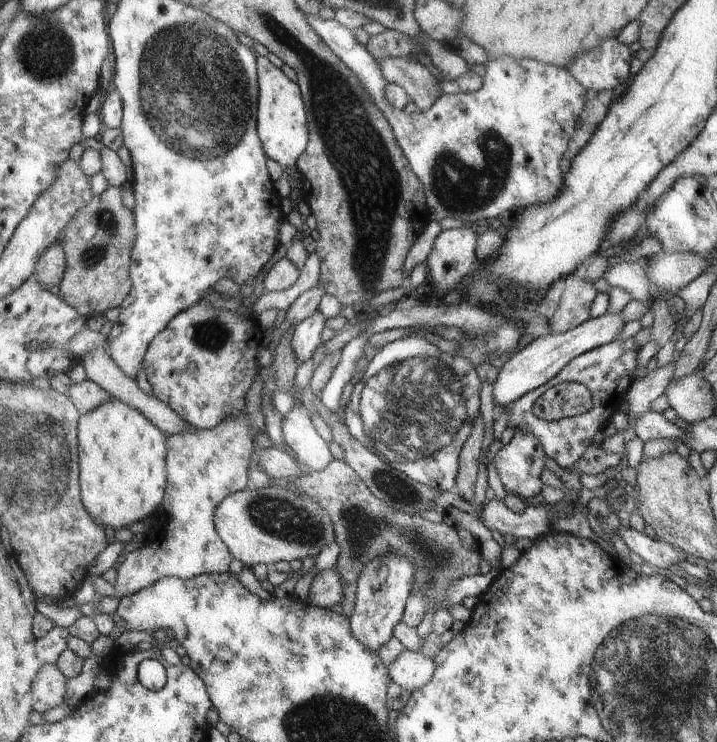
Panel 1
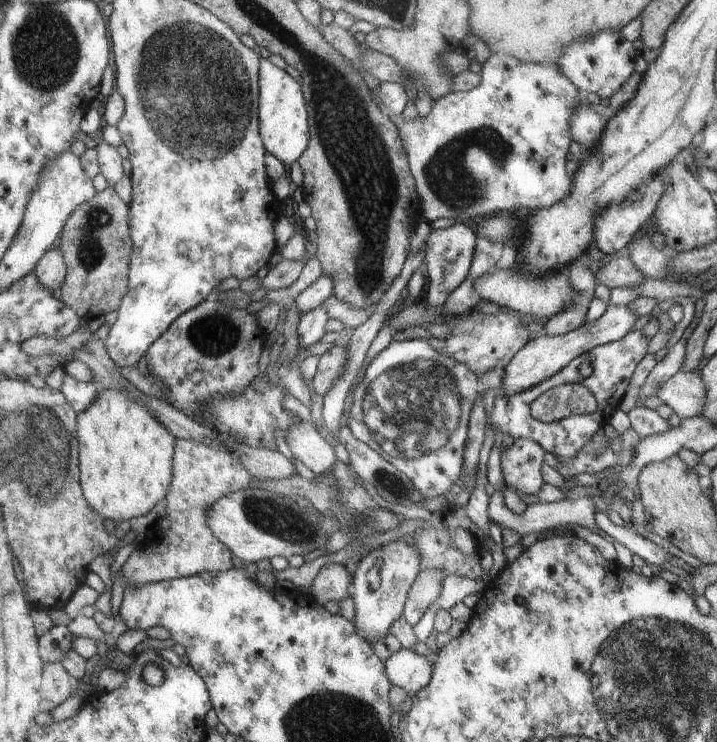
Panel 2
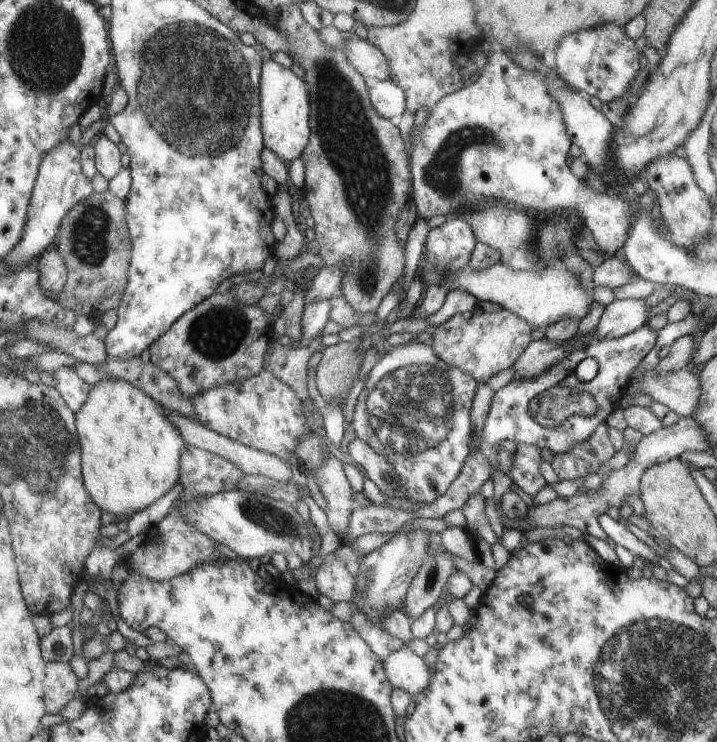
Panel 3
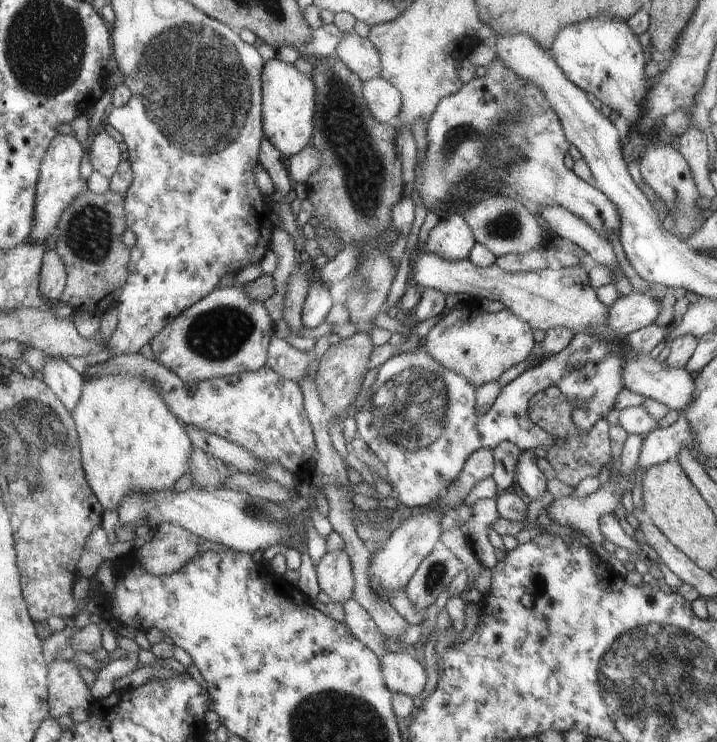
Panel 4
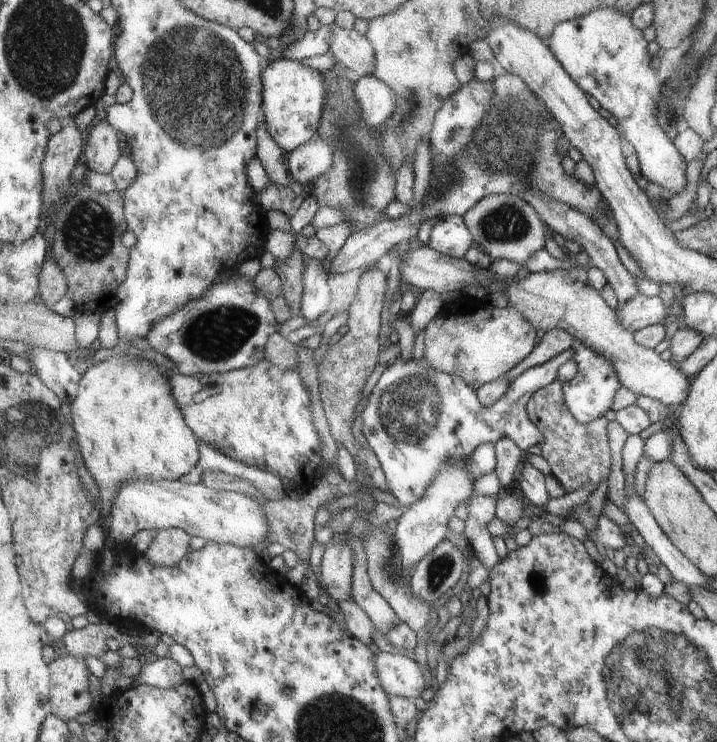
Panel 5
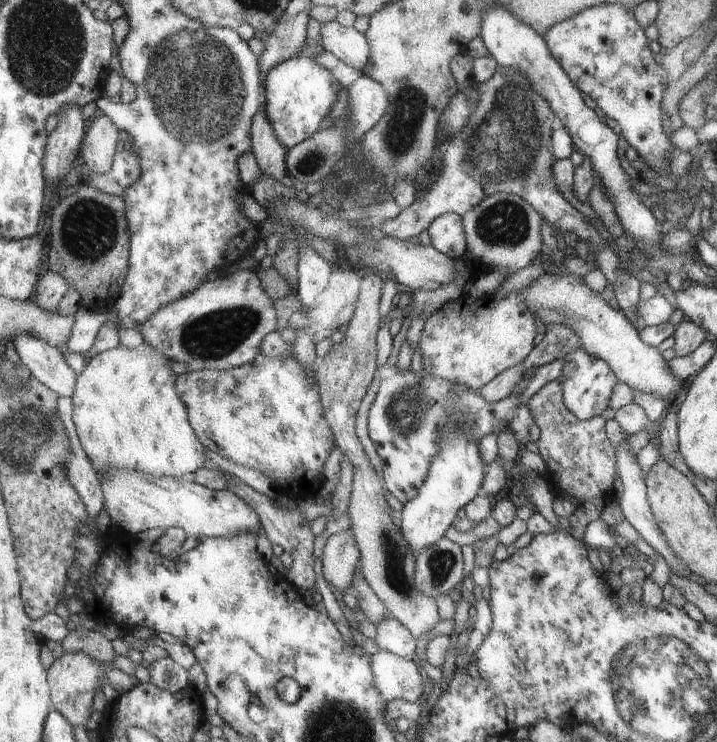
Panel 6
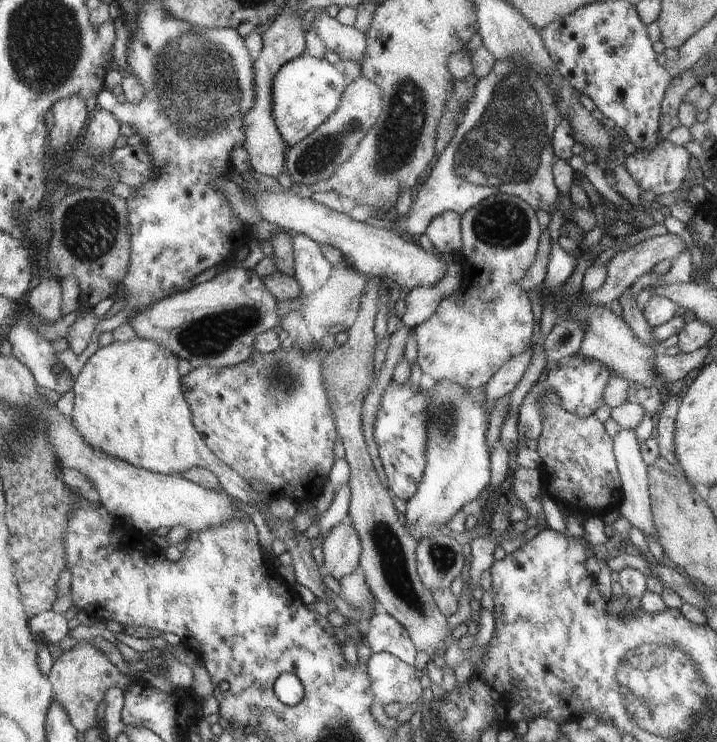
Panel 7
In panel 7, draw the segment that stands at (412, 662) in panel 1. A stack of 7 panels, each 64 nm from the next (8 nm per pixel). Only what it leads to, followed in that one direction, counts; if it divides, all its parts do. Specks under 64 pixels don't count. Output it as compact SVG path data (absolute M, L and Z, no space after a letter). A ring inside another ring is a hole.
M385 652L371 654L367 662L367 676L373 688L373 696L381 706L417 704L417 698L421 694L419 680L415 676L415 670L399 658Z

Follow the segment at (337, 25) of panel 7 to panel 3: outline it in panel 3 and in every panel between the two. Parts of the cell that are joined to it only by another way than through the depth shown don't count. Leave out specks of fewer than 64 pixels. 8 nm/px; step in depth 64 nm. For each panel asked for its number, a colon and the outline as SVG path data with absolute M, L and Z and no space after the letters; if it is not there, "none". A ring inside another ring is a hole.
3: M353 36L351 40L347 40L345 54L363 78L379 78L379 82L389 78L387 76L389 68L383 52L369 40L359 40L357 36Z
4: M355 32L343 34L343 40L339 42L335 56L341 58L363 82L379 78L381 74L377 48L369 42L369 38L361 38Z
5: M333 24L331 30L331 52L343 62L347 68L355 70L357 76L369 76L375 68L375 50L367 36L359 34L355 28L345 30Z
6: M325 22L321 34L325 52L333 52L347 66L363 70L369 60L369 42L365 34L359 34L355 28L347 28L341 22Z

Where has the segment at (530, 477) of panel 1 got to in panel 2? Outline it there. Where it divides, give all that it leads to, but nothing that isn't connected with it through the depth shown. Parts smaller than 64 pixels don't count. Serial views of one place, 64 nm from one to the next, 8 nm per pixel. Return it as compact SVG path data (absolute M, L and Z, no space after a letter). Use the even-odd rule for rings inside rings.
M515 440L501 454L501 470L505 488L513 486L525 494L537 494L543 484L543 448L533 440Z

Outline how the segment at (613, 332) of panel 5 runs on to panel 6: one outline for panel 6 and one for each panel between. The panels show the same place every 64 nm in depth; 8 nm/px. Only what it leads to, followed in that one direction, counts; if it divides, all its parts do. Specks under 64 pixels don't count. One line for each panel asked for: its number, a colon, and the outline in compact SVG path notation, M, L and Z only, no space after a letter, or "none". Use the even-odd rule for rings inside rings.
6: M569 272L557 278L553 274L543 274L523 292L525 292L525 304L533 308L533 316L541 316L543 324L549 324L549 328L553 324L565 324L577 330L581 338L579 340L581 352L591 356L593 360L605 362L613 372L613 376L617 378L617 382L625 382L631 390L635 388L643 392L653 392L665 402L675 400L673 394L679 392L681 382L673 374L669 374L657 348L643 344L639 340L639 332L631 324L627 324L621 310L613 310L605 300L601 300L599 294L589 290L583 284L583 280L579 280Z

